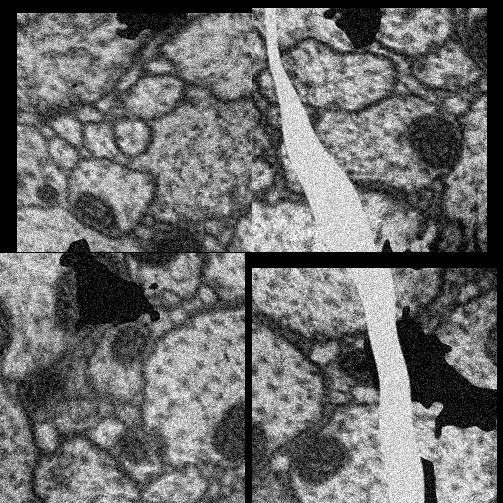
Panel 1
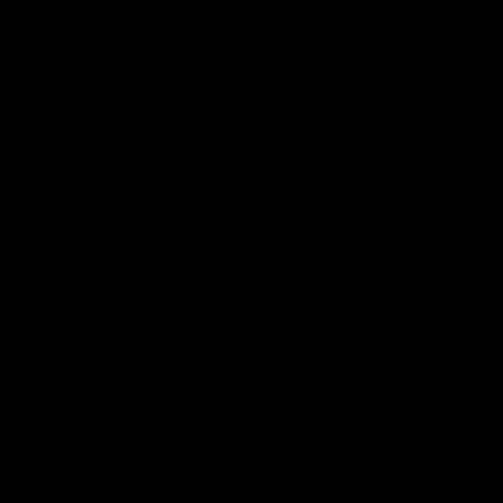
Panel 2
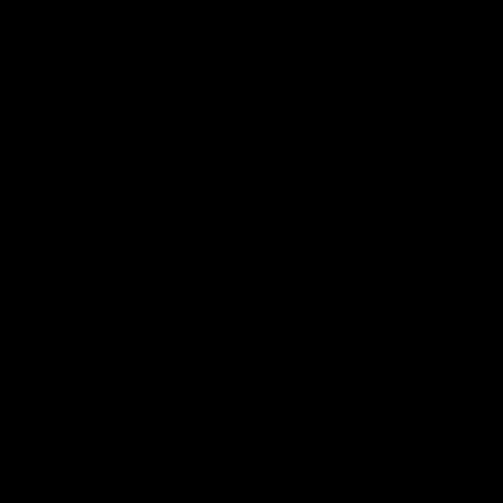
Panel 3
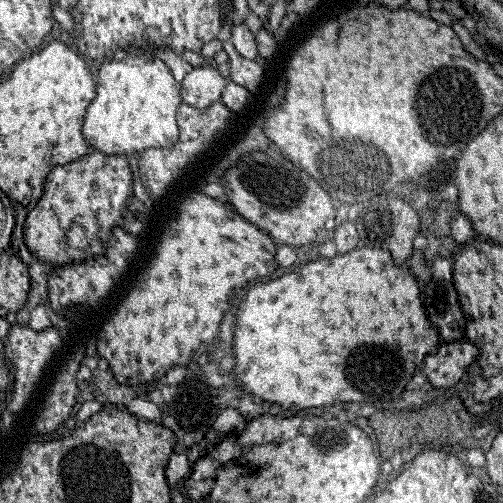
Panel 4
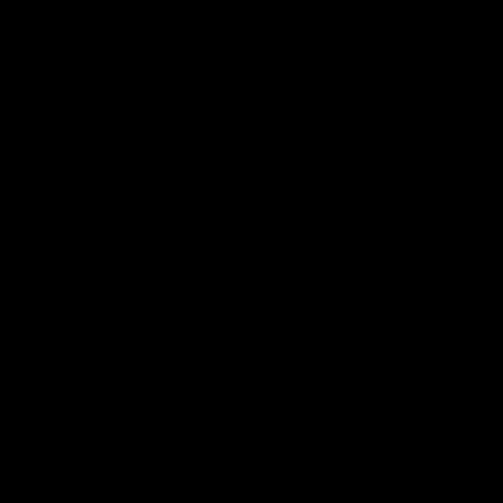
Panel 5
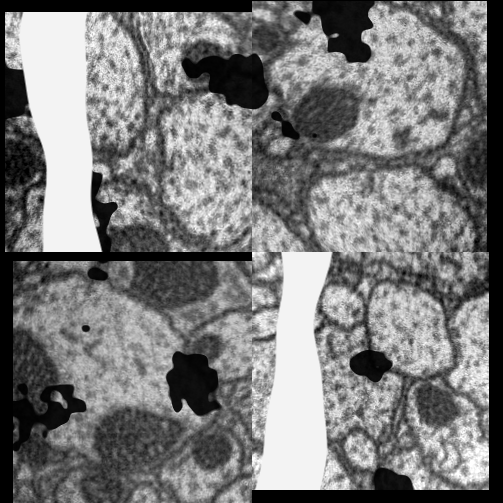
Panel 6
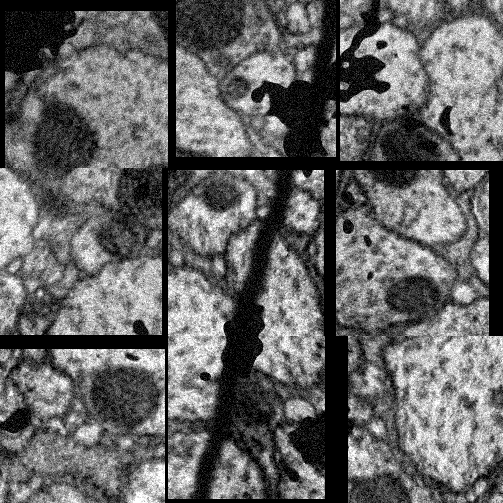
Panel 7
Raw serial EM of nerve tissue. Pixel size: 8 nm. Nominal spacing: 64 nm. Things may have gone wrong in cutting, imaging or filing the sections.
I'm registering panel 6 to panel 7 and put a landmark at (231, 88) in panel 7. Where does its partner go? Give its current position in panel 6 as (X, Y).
(203, 347)

